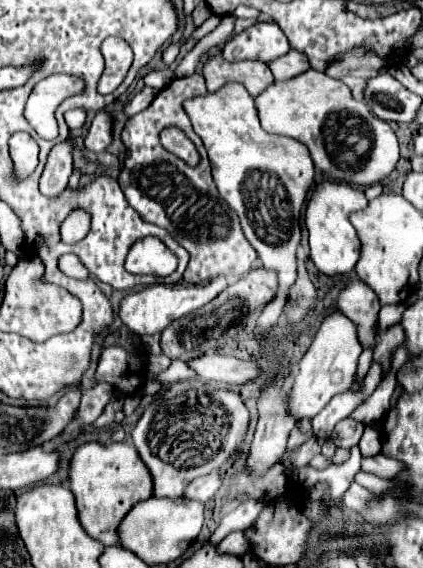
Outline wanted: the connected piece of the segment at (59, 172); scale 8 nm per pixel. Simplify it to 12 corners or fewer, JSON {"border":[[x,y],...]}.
{"border":[[69,135],[49,153],[39,190],[55,197],[73,173]]}

